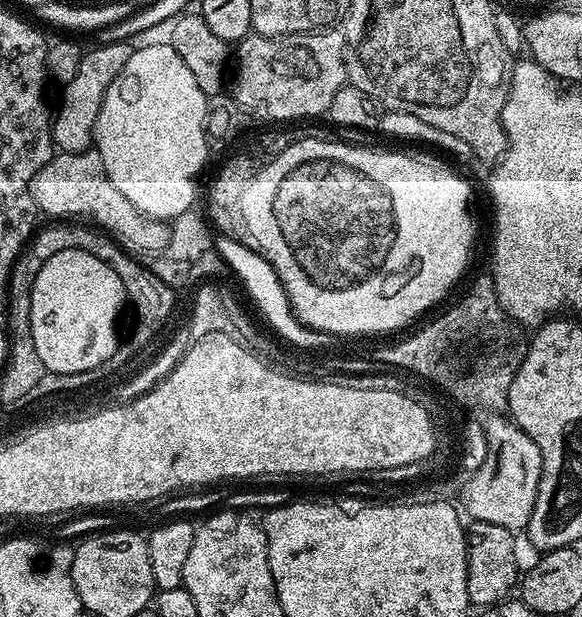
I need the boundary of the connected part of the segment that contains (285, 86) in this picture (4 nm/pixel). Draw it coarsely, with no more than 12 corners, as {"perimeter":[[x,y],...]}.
{"perimeter":[[325,28],[234,50],[232,98],[273,123],[323,115],[344,85]]}

